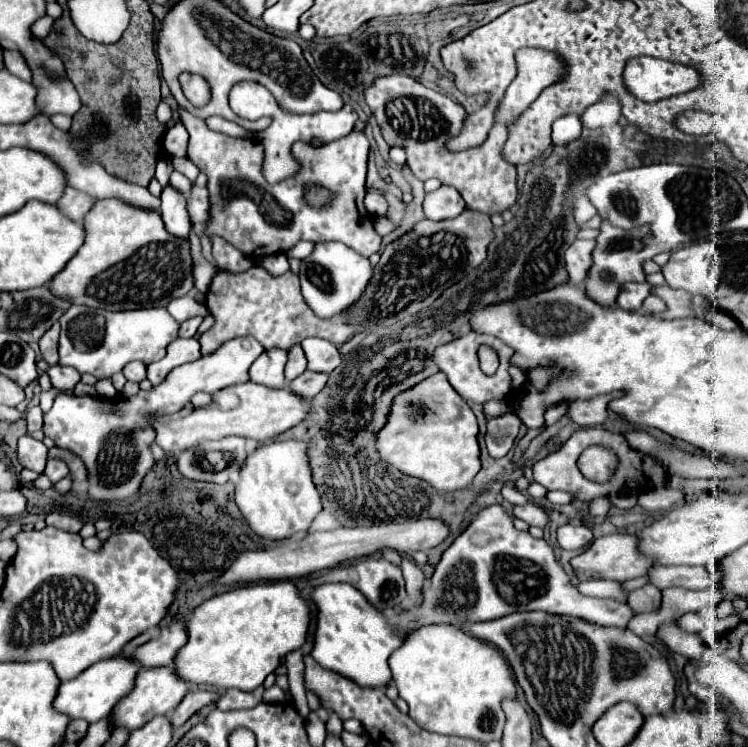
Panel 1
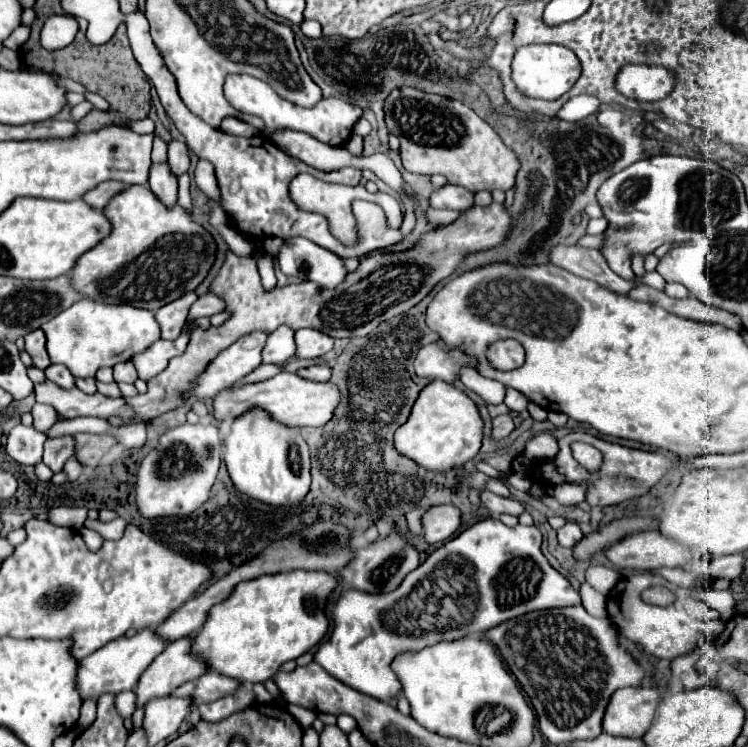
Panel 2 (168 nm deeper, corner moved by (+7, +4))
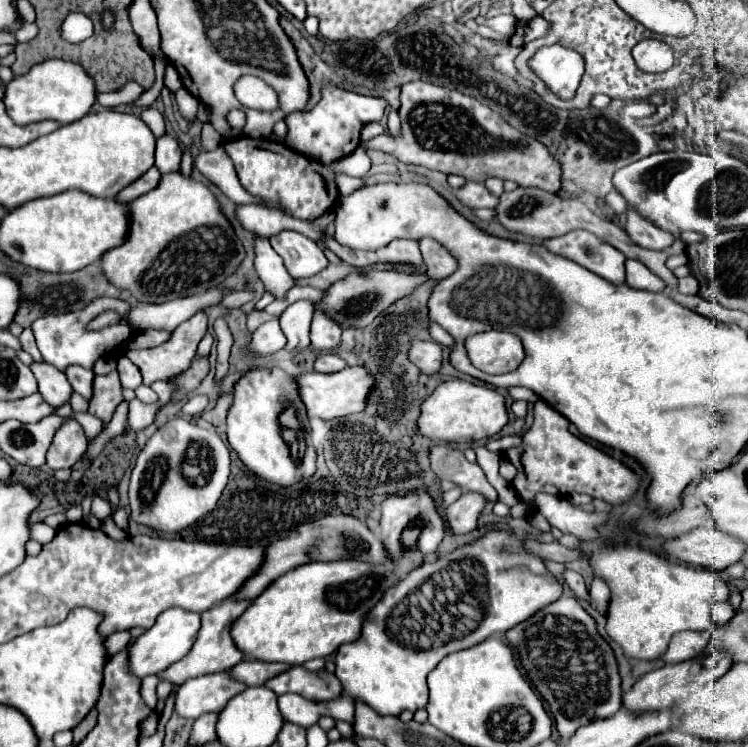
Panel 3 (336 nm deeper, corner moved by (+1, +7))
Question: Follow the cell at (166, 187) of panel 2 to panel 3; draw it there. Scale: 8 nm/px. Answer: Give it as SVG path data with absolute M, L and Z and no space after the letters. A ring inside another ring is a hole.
M164 134L162 138L156 140L156 168L166 174L166 172L178 172L180 170L180 158L182 150L178 146L178 140L170 134Z

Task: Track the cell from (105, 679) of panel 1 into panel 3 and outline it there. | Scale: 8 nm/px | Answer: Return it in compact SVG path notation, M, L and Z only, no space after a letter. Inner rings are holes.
M172 608L168 612L162 612L156 618L156 624L128 646L130 674L142 680L144 676L156 674L156 672L164 670L164 666L180 660L184 656L184 652L188 652L192 640L196 638L198 628L200 628L200 614L196 614L196 612L184 612L182 608Z

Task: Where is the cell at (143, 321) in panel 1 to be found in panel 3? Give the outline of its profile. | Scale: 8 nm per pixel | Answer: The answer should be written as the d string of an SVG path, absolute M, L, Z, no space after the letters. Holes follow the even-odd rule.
M96 298L92 300L86 308L82 310L74 310L74 312L66 312L66 314L48 314L42 316L40 320L36 320L36 324L32 324L36 342L38 342L38 350L42 352L44 360L52 366L56 366L58 370L66 370L72 364L84 366L84 368L92 368L94 362L102 356L114 356L114 354L122 354L128 340L136 336L136 328L128 322L128 312L132 310L132 304L126 300L118 300L118 298ZM106 310L116 310L116 314L120 316L118 324L112 324L108 328L100 328L100 330L88 330L86 326L100 316Z

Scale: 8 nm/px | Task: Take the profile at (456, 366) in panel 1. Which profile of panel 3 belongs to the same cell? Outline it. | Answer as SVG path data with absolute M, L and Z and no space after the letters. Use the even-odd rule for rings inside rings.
M414 342L410 348L410 360L424 374L436 374L442 368L442 346L438 342Z

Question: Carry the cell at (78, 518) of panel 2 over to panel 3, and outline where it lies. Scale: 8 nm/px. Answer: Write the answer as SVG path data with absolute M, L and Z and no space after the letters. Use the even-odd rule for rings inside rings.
M96 496L96 498L92 500L92 514L94 514L96 518L106 518L106 516L110 516L110 512L112 512L112 508L110 508L108 500L102 500L100 496Z

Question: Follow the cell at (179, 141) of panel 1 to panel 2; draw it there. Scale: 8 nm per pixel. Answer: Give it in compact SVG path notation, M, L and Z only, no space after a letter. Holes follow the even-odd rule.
M174 139L172 143L168 143L168 163L174 175L182 175L190 169L190 153L182 141Z

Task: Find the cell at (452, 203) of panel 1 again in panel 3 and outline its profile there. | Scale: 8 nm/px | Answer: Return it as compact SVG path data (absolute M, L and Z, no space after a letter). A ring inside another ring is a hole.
M466 182L456 190L456 198L468 208L496 208L498 204L498 198L492 196L480 182Z

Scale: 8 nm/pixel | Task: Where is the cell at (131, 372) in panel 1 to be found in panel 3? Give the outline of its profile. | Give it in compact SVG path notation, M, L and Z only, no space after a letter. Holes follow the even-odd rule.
M122 356L118 360L118 374L120 374L120 380L122 380L122 386L124 388L138 388L142 384L142 374L138 370L136 364L132 364L130 358Z

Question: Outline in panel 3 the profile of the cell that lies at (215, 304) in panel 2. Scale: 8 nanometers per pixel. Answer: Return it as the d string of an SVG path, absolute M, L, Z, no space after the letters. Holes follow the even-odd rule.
M230 292L230 294L226 294L224 298L222 298L222 306L224 308L228 308L228 310L232 310L232 308L240 308L240 306L244 306L246 302L250 302L252 300L252 294L250 292Z

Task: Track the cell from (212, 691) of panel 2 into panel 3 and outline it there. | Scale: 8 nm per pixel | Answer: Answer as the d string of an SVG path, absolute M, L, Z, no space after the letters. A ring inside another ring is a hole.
M242 660L232 670L228 670L228 674L234 680L244 682L246 686L260 686L266 680L270 680L272 676L284 672L286 668L288 666L284 666L284 664L252 664L252 660Z

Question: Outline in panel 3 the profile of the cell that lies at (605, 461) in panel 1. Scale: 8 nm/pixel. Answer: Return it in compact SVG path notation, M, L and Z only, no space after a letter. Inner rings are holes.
M538 400L534 404L534 424L522 434L522 446L511 448L505 454L517 468L512 486L526 504L532 504L532 498L538 490L554 492L560 496L582 492L608 504L626 502L636 494L640 486L640 476L614 456L596 447L572 434L568 430L568 420L546 406L542 400Z

